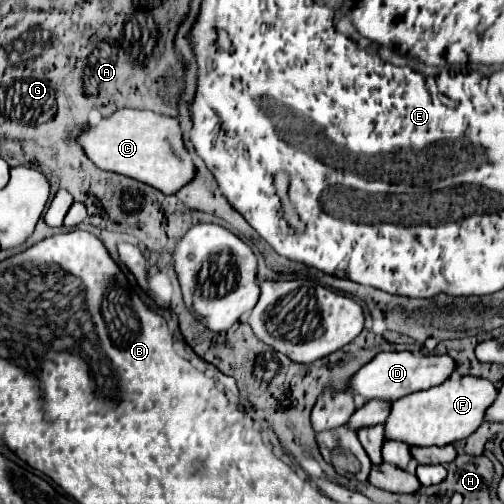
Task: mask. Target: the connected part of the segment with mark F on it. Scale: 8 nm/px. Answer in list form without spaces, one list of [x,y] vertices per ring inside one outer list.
[[[452,375],[438,387],[416,391],[394,401],[384,423],[384,439],[402,441],[410,447],[442,447],[464,439],[484,423],[484,411],[494,403],[496,393],[496,387],[488,379],[474,375]]]

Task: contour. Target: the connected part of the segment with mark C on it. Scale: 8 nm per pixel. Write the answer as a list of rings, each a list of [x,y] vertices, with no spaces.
[[[120,109],[108,117],[102,117],[100,123],[80,125],[76,143],[98,169],[144,181],[166,195],[176,193],[194,177],[194,165],[182,143],[182,133],[174,117],[140,109]]]

